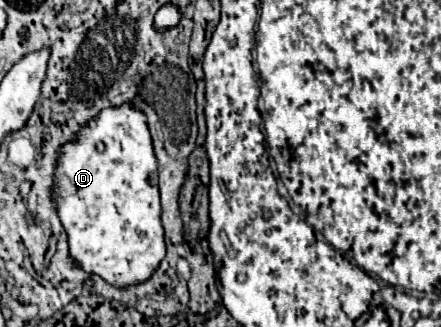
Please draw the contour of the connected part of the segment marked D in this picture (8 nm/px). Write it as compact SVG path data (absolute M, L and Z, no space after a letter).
M130 104L120 108L106 108L96 118L96 128L88 126L78 134L78 140L62 146L58 168L54 174L54 198L58 202L58 216L68 232L70 256L92 274L102 276L108 284L124 288L144 282L162 262L164 230L160 222L160 196L158 196L158 168L152 150L146 116Z

